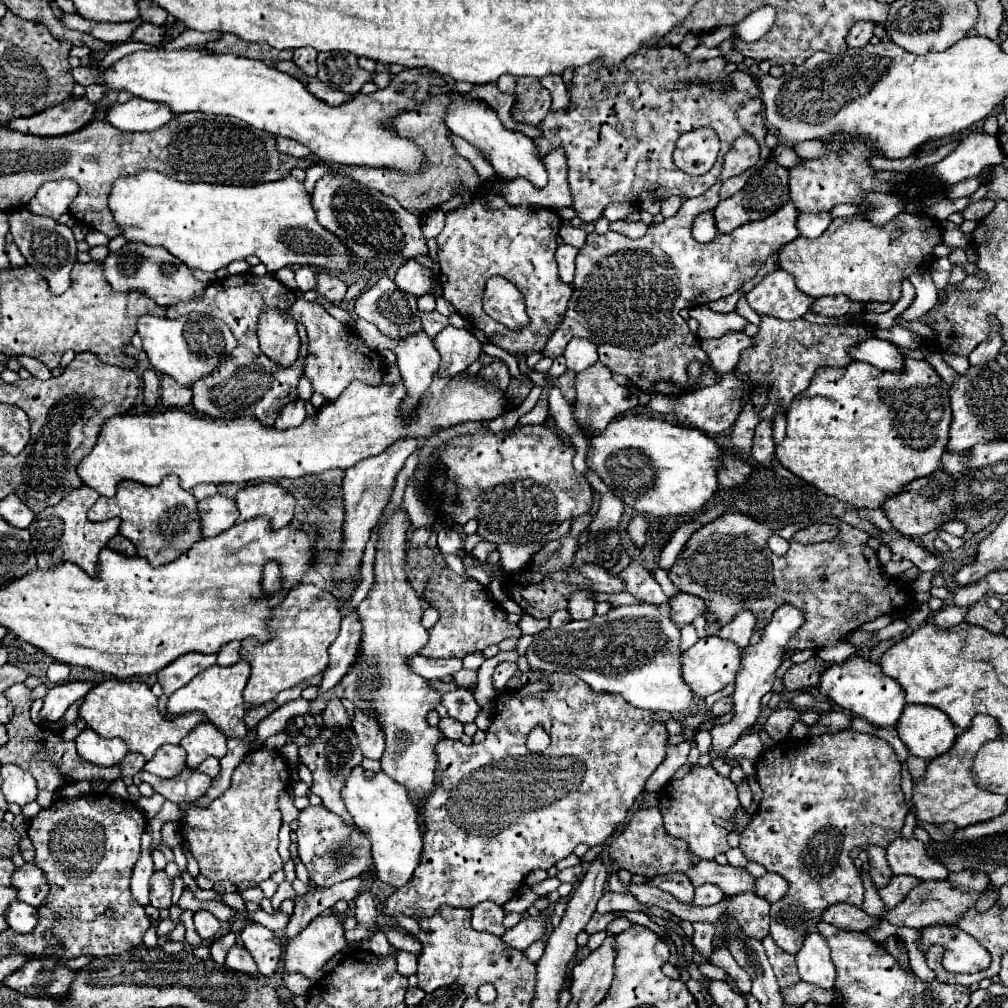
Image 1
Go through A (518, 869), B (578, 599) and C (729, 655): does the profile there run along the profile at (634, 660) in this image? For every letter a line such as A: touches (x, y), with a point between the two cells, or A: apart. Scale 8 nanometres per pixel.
A: touches (602, 693)
B: touches (583, 619)
C: touches (683, 678)

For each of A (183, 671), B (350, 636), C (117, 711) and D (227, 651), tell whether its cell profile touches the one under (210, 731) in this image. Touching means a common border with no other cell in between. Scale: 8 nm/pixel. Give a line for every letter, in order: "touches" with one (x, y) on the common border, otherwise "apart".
A: apart
B: apart
C: touches (191, 730)
D: apart

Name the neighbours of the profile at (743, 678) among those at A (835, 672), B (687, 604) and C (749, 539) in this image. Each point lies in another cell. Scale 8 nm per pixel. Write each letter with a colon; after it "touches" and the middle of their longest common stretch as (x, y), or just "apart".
A: apart
B: apart
C: touches (775, 612)

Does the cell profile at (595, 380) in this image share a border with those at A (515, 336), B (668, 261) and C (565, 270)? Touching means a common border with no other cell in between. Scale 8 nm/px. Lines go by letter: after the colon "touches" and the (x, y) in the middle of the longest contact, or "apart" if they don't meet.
A: apart
B: touches (606, 366)
C: apart

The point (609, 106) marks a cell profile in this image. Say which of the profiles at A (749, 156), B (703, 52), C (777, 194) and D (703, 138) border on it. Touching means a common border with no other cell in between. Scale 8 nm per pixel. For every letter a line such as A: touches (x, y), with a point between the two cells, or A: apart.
A: touches (733, 142)
B: touches (701, 60)
C: touches (764, 164)
D: touches (716, 157)

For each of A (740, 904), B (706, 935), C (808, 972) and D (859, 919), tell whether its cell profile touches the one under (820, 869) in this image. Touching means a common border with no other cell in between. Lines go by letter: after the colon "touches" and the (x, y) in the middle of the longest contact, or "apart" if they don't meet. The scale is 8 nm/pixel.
A: touches (769, 919)
B: apart
C: touches (803, 941)
D: touches (838, 903)

